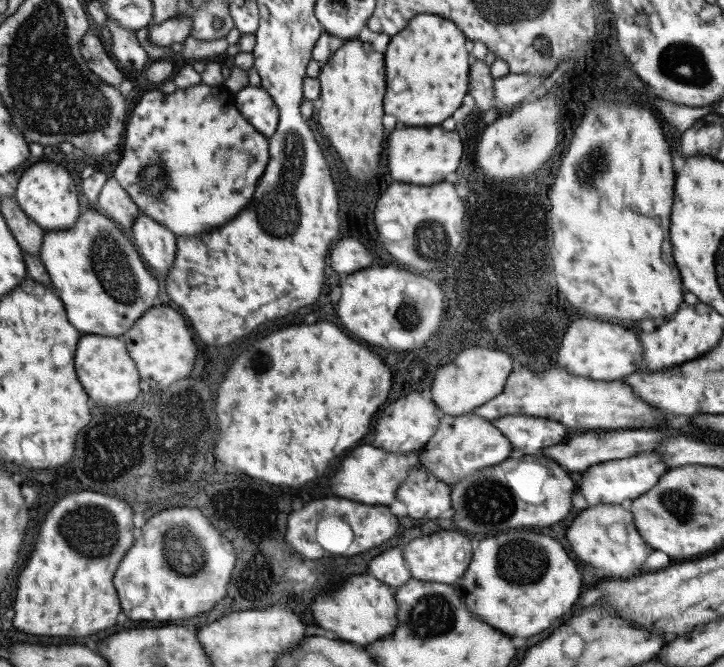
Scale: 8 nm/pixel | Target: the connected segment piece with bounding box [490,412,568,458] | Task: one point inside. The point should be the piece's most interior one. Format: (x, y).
(527, 435)

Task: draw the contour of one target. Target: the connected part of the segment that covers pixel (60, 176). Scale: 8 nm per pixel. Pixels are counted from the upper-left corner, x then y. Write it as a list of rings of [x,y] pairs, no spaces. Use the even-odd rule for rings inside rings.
[[[57,158],[55,162],[53,159],[42,160],[27,167],[19,176],[13,196],[19,208],[44,231],[71,228],[79,216],[75,184],[67,169],[57,162]]]

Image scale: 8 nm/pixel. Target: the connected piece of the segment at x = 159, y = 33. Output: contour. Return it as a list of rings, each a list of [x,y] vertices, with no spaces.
[[[173,16],[163,22],[146,27],[146,38],[155,46],[170,47],[173,42],[183,43],[183,40],[190,35],[191,25],[191,17]]]

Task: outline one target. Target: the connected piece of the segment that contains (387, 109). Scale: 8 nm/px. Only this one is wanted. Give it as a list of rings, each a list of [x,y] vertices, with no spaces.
[[[416,14],[413,16],[413,18],[410,18],[408,20],[407,26],[405,26],[405,30],[401,30],[399,34],[395,34],[393,38],[390,37],[389,44],[387,45],[387,52],[383,54],[385,56],[385,84],[387,84],[387,90],[385,90],[385,96],[383,96],[383,112],[385,114],[391,114],[391,116],[395,116],[397,118],[397,122],[401,122],[401,124],[405,124],[405,126],[433,126],[433,124],[441,124],[445,118],[449,118],[455,110],[457,110],[457,106],[461,104],[461,100],[463,100],[463,96],[467,94],[467,66],[470,65],[470,56],[469,56],[469,62],[467,62],[467,51],[465,51],[465,40],[466,38],[463,36],[463,33],[453,22],[451,22],[448,18],[441,18],[434,14]]]

